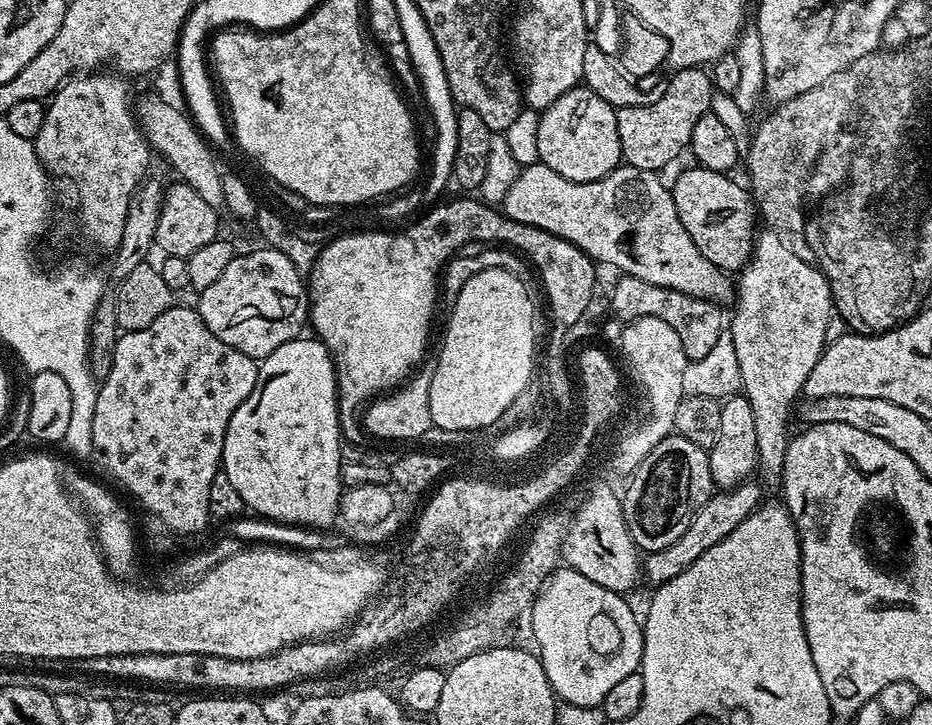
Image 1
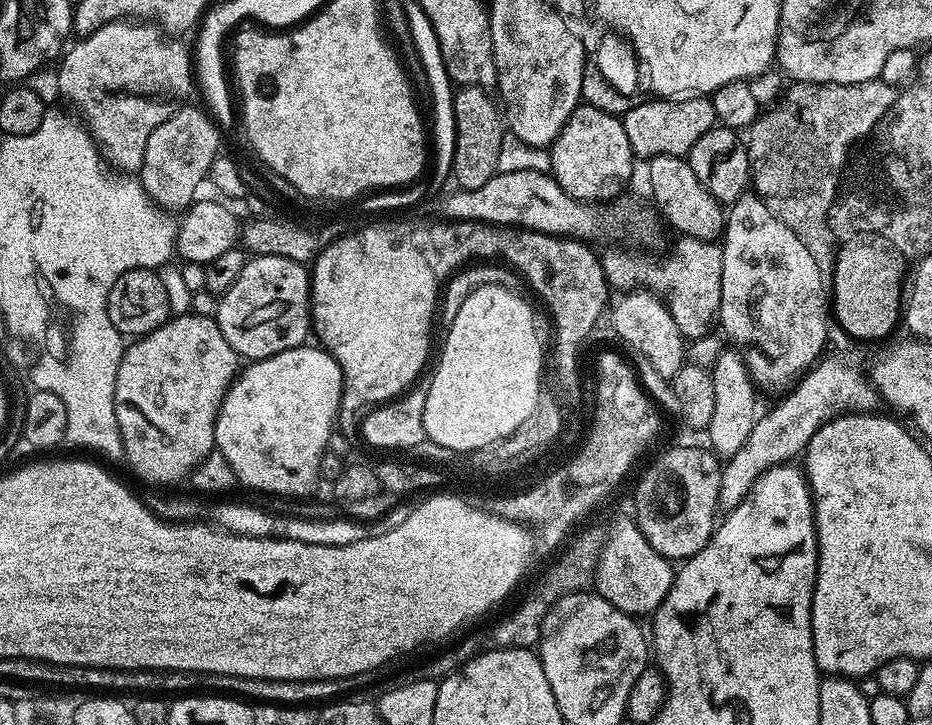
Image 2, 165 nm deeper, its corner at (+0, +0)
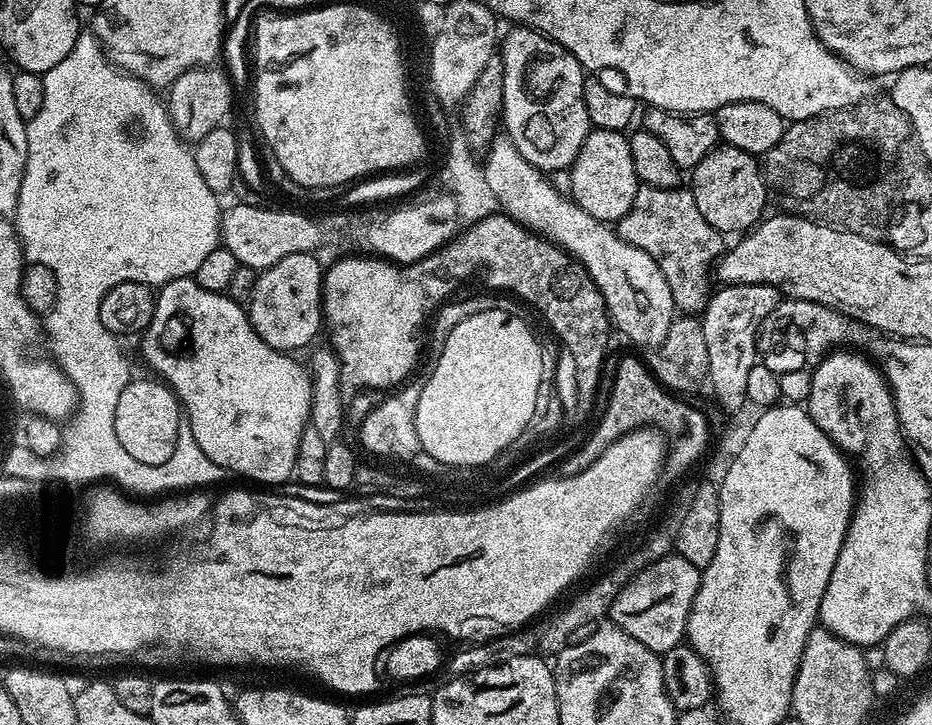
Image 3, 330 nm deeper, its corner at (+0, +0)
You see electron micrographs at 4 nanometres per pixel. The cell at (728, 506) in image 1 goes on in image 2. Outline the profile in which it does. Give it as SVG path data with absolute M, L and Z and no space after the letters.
M821 359L812 365L791 385L792 393L780 400L768 413L757 415L754 430L746 438L742 450L723 461L720 470L720 508L736 508L752 491L754 482L767 468L795 461L807 448L810 438L827 420L839 414L854 414L859 410L872 410L878 404L876 389L867 379L860 377L856 368L840 360Z

